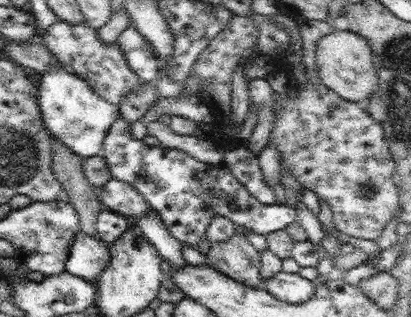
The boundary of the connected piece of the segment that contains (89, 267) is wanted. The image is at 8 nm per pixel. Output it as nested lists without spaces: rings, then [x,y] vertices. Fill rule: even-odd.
[[[79,231],[71,244],[66,270],[88,282],[96,283],[109,260],[109,242],[97,241],[91,235]]]

